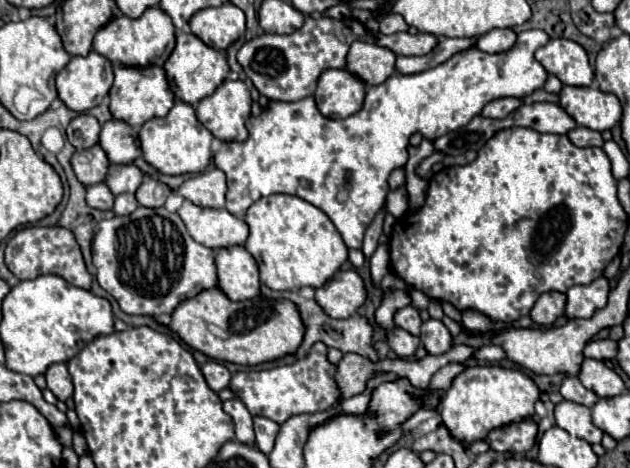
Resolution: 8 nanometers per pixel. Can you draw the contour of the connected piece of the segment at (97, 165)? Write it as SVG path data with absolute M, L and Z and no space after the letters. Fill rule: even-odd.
M93 145L89 149L75 151L71 157L71 165L73 165L77 179L87 187L87 185L105 181L105 175L109 169L109 159L99 145Z

